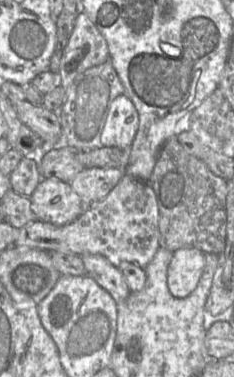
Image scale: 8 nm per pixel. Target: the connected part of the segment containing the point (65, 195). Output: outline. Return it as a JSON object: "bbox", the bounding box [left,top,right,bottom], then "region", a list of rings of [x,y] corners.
{"bbox":[29,178,85,226],"region":[[[57,178],[42,179],[29,198],[37,220],[57,226],[69,224],[85,209],[70,183]]]}

